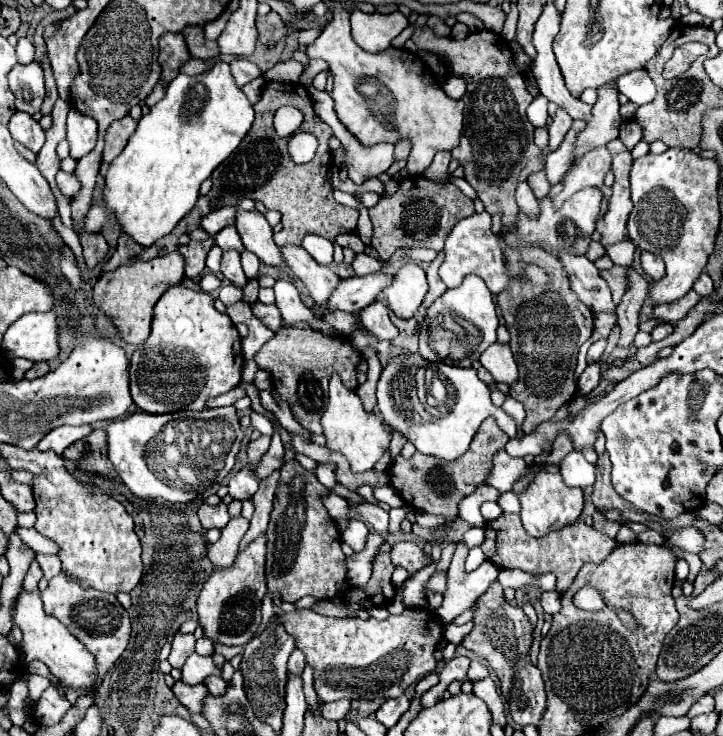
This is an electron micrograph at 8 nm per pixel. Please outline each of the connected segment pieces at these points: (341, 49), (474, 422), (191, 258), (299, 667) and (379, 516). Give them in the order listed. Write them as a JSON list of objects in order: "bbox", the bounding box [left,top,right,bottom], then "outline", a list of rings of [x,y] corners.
[{"bbox":[306,2,464,175],"outline":[[[332,2],[330,8],[334,18],[308,46],[306,54],[310,59],[320,58],[330,64],[334,76],[332,98],[340,122],[364,144],[396,144],[400,138],[410,136],[412,148],[407,169],[410,175],[421,175],[436,152],[454,150],[460,144],[464,102],[448,98],[416,54],[404,48],[390,48],[380,54],[362,50],[352,40],[348,12],[334,8]]]},{"bbox":[376,348,518,460],"outline":[[[398,348],[394,354],[394,360],[382,370],[382,376],[378,380],[378,392],[376,392],[378,410],[384,422],[400,430],[418,448],[418,452],[426,452],[442,460],[460,458],[468,450],[478,426],[488,416],[494,416],[498,426],[510,438],[518,434],[514,420],[508,414],[504,414],[502,408],[496,408],[490,402],[490,390],[476,376],[474,368],[456,368],[456,366],[436,364],[434,372],[438,372],[440,378],[446,382],[448,400],[444,406],[436,406],[436,408],[430,408],[424,402],[420,402],[418,396],[414,396],[414,374],[420,374],[420,368],[426,370],[426,366],[428,362],[420,354],[408,354]]]},{"bbox":[180,236,214,278],"outline":[[[208,236],[202,242],[188,242],[184,248],[180,248],[180,254],[186,258],[186,278],[198,278],[206,268],[206,254],[214,246],[212,236]]]},{"bbox":[288,650,306,674],"outline":[[[294,650],[294,652],[290,654],[290,660],[288,660],[288,674],[302,674],[304,666],[306,666],[306,656],[304,656],[304,652]]]},{"bbox":[350,504,388,536],"outline":[[[358,504],[356,508],[350,508],[350,512],[360,514],[364,522],[368,522],[368,526],[374,528],[374,532],[386,536],[388,534],[388,512],[382,510],[380,506],[372,506],[372,504]]]}]

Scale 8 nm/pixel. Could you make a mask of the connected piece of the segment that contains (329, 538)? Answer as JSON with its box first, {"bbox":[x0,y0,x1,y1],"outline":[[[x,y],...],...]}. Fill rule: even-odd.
{"bbox":[266,458,346,602],"outline":[[[292,458],[288,460],[280,470],[280,484],[276,488],[276,500],[274,510],[268,524],[268,554],[266,554],[266,580],[268,590],[278,592],[284,602],[296,602],[298,598],[310,594],[314,598],[334,598],[338,594],[338,588],[342,582],[346,582],[346,556],[340,546],[340,530],[338,524],[330,518],[326,506],[322,504],[322,498],[328,494],[328,488],[318,482],[318,478],[312,472],[306,472],[304,466]]]}

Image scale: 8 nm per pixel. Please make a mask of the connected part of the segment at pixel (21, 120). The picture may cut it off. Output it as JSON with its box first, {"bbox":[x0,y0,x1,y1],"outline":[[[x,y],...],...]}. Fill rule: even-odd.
{"bbox":[10,112,46,154],"outline":[[[14,112],[12,114],[10,134],[16,142],[30,148],[34,154],[40,152],[40,148],[44,146],[44,140],[46,140],[44,128],[30,114],[24,114],[24,112]]]}

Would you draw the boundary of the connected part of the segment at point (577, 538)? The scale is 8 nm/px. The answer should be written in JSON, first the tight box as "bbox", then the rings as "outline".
{"bbox":[482,514,618,594],"outline":[[[502,514],[492,522],[486,522],[484,526],[486,532],[486,540],[482,542],[482,552],[484,556],[496,564],[498,568],[520,568],[526,572],[554,572],[558,576],[558,592],[564,594],[578,570],[588,564],[588,562],[602,562],[616,546],[618,542],[614,538],[608,538],[606,534],[598,532],[594,526],[588,526],[582,520],[576,520],[556,532],[550,532],[542,538],[532,538],[524,532],[522,524],[520,524],[520,516],[518,514]]]}

